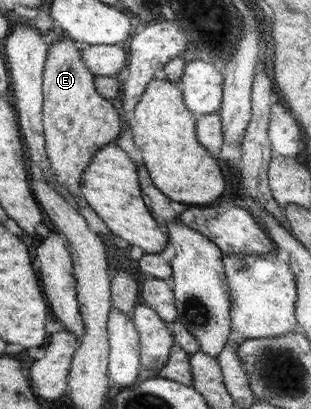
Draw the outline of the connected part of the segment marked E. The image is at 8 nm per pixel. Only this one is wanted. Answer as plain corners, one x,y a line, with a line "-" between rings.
63,35
56,40
48,49
48,56
43,72
43,102
42,102
42,125
44,125
44,139
46,139
46,156
50,169
54,171
56,181
67,189
71,194
74,207
83,208
84,198
81,196
81,181
84,170
90,165
94,155
106,145
117,141
122,132
122,120
120,113
110,101
104,98
96,90
94,85
95,74
86,67
82,61
82,51
74,45
76,41

